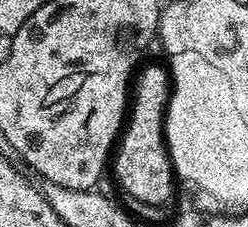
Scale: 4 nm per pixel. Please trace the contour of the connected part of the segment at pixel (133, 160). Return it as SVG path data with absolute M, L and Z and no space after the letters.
M167 66L139 68L130 91L130 110L118 146L114 151L116 179L127 198L146 201L146 205L167 204L172 195L174 172L168 144L164 138L164 120L170 98L170 71Z

